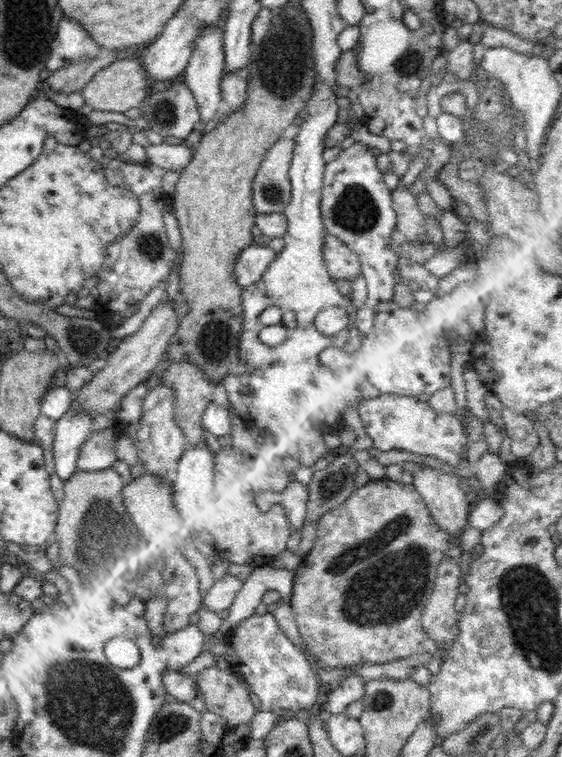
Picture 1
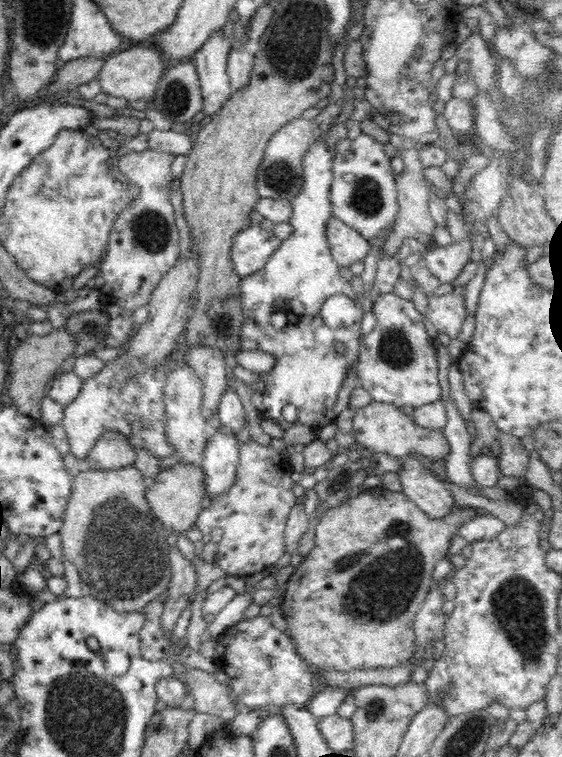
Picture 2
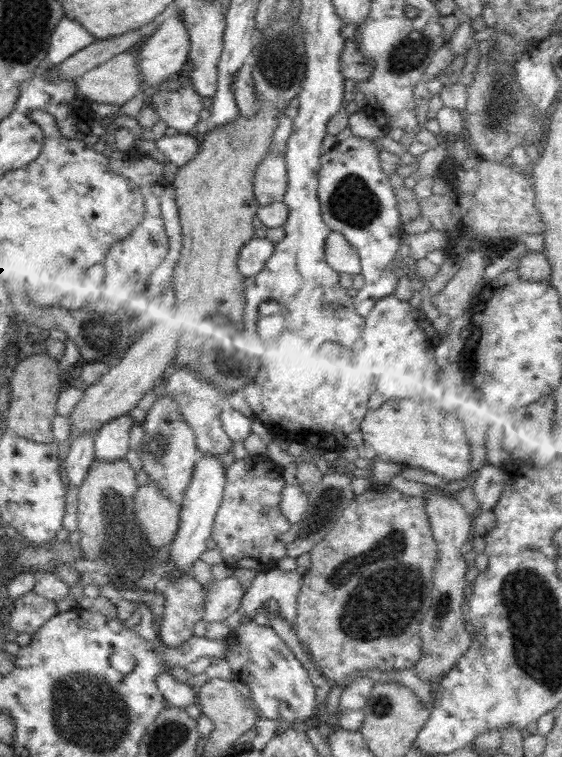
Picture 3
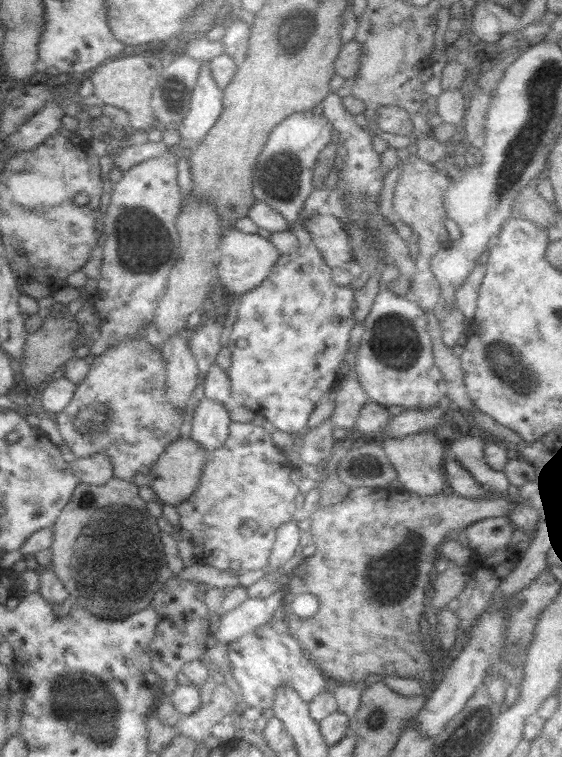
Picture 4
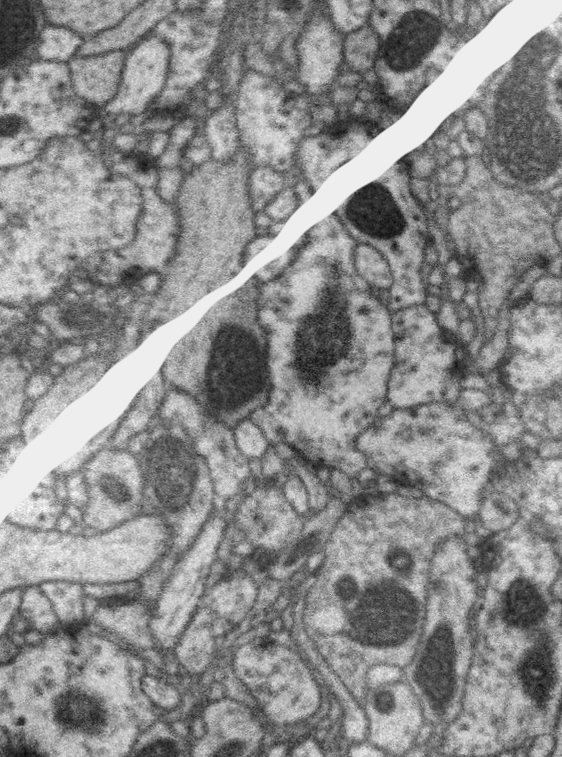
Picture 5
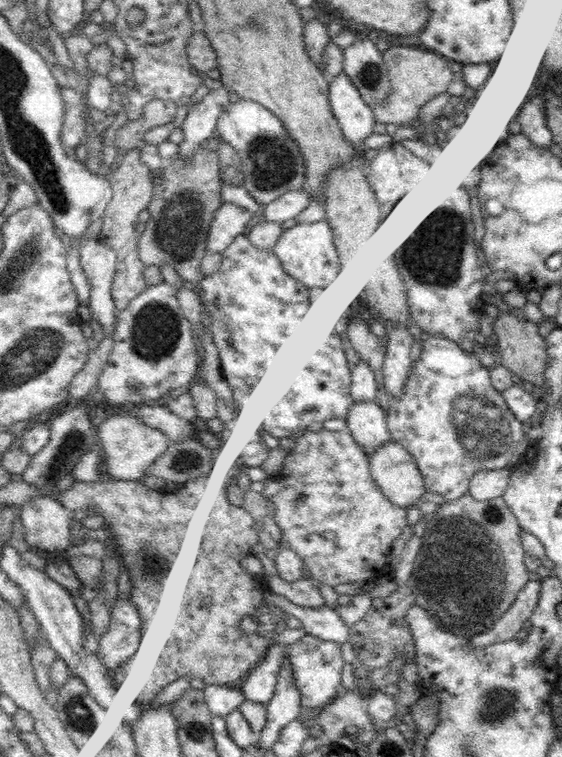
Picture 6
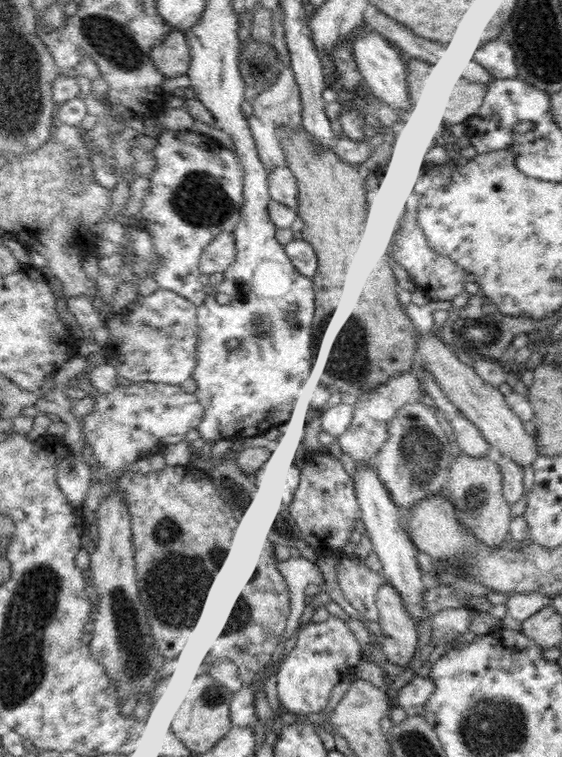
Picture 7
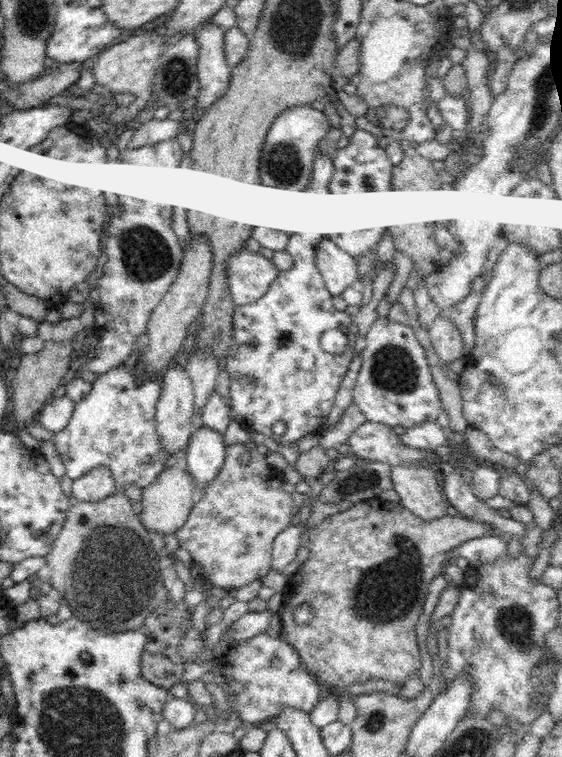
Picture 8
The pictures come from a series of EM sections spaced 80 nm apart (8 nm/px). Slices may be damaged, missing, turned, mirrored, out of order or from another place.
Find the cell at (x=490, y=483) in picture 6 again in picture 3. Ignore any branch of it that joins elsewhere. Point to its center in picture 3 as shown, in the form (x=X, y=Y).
(x=112, y=444)

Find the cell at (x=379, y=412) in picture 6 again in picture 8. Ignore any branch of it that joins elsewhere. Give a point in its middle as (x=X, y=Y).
(x=205, y=455)

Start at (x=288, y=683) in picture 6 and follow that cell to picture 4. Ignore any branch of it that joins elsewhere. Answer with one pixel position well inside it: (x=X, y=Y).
(x=312, y=749)

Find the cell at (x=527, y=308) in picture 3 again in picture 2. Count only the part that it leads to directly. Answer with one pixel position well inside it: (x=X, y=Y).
(x=518, y=371)

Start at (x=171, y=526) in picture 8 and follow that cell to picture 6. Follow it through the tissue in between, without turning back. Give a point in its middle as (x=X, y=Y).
(x=397, y=476)

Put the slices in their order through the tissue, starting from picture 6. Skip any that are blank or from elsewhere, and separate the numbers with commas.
6, 4, 8, 2, 1, 3, 7, 5

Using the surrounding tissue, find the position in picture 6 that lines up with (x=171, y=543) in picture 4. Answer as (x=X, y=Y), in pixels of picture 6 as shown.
(x=407, y=553)

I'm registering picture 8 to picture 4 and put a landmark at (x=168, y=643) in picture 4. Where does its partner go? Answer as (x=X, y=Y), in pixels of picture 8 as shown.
(x=165, y=660)

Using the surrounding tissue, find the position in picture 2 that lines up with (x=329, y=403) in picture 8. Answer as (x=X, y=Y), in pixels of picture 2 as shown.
(x=335, y=383)

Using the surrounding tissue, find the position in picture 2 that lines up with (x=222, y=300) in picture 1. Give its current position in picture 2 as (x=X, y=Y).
(x=225, y=286)

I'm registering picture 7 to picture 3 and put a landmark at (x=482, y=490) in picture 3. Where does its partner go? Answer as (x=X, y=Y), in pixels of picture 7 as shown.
(x=80, y=472)

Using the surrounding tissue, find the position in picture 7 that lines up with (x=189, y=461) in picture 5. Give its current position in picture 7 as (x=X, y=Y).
(x=402, y=448)

